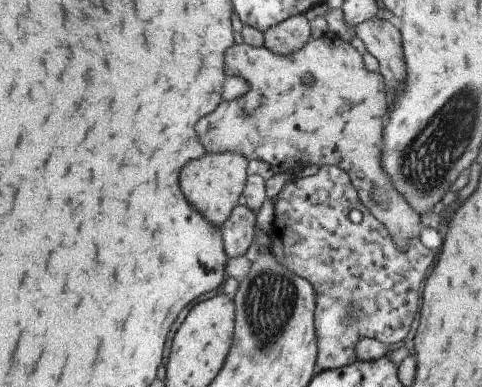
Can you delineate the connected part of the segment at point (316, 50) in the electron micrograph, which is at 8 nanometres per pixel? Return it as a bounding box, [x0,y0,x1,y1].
[196,34,423,251]

